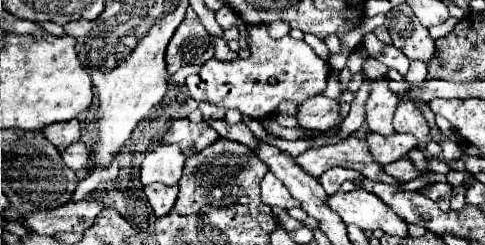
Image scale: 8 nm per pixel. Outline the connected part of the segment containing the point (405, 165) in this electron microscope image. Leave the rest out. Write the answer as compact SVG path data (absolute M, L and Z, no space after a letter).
M402 157L402 159L398 159L398 161L390 163L390 165L386 165L384 169L386 169L386 173L388 173L388 175L392 175L392 177L400 179L402 183L406 183L406 181L412 181L412 179L420 177L418 169L414 167L414 163L412 163L408 157Z

